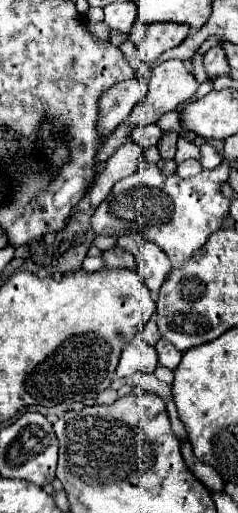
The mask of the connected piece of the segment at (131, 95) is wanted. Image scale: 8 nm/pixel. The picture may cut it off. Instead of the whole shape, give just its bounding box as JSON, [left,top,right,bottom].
[97,77,147,135]

